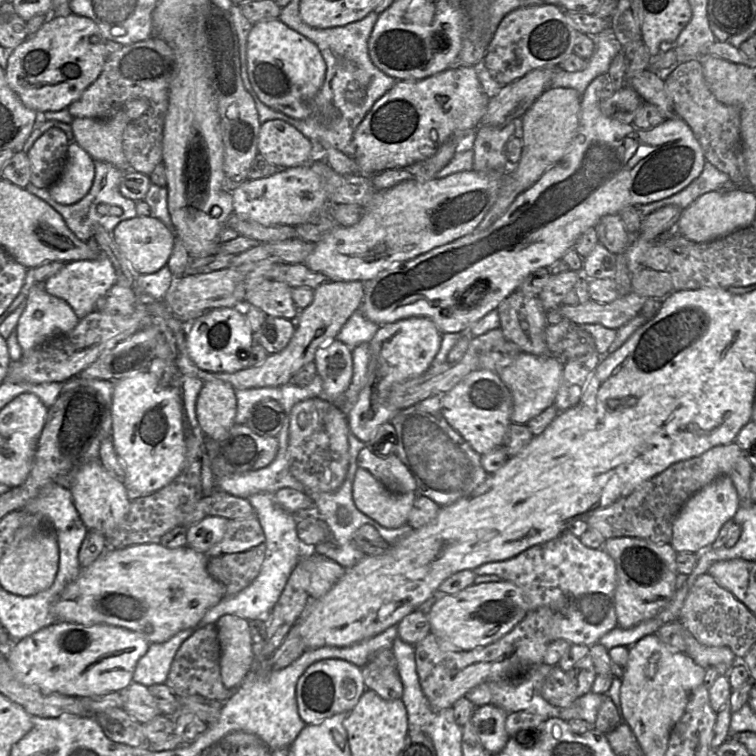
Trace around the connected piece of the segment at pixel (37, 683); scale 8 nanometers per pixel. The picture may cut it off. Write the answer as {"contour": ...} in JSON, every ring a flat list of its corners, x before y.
{"contour":[[55,622,6,649,6,658,16,678,44,694,101,696,121,692,131,683,138,660,150,643,139,633,105,624,84,625]]}

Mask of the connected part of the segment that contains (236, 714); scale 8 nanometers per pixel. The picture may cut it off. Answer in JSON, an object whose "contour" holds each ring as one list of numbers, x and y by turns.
{"contour":[[391,626,382,633,351,646,324,646,316,649,307,649,291,664,275,671,268,670,264,666,261,667,261,663,255,659,255,668,249,672,242,684,233,691,230,699,224,702,218,721,213,726,208,726,207,730,193,744,203,742,213,733,232,724,233,728,226,735,233,731,245,731,255,734,272,752,283,747,290,747,307,725,299,715,296,700,296,684,304,671,311,664,329,658,346,660,356,666,364,667,376,652,383,649,392,649,393,641,397,636,396,626]]}

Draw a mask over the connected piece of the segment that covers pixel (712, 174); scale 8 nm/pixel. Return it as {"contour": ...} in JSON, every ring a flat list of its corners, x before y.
{"contour":[[705,161,702,173,686,188,668,198,641,205,638,208,642,218,668,205,685,209,703,194,720,189,729,189,732,184,727,174,718,170,710,162]]}

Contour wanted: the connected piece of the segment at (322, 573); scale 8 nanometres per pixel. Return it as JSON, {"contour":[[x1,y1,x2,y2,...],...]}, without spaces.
{"contour":[[311,554,309,556,310,599,323,597,344,575,345,570,343,566,330,558,320,554]]}

